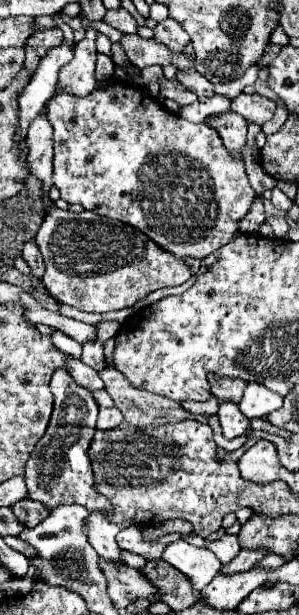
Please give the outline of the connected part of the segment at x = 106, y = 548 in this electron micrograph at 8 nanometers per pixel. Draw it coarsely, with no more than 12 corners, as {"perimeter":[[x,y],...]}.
{"perimeter":[[90,514],[86,532],[88,540],[106,562],[120,566],[114,536],[135,525],[135,521],[108,522],[102,514]]}

